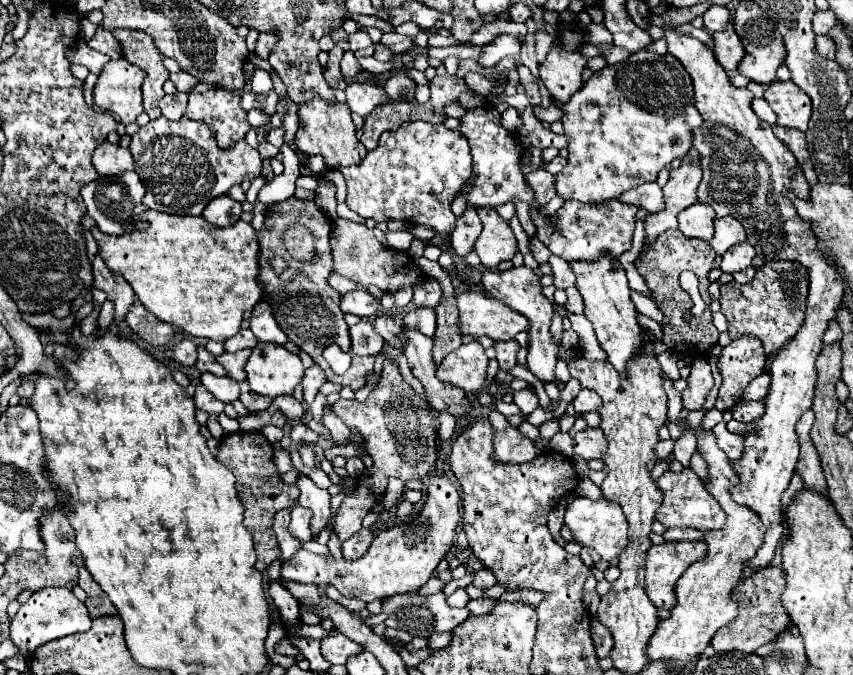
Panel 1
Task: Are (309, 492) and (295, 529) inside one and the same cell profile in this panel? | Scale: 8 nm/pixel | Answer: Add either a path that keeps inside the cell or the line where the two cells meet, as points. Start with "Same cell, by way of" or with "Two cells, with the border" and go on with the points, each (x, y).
Two cells, with the border (297, 503), (300, 506), (303, 506), (304, 508), (309, 508), (311, 510), (310, 526), (313, 535)

